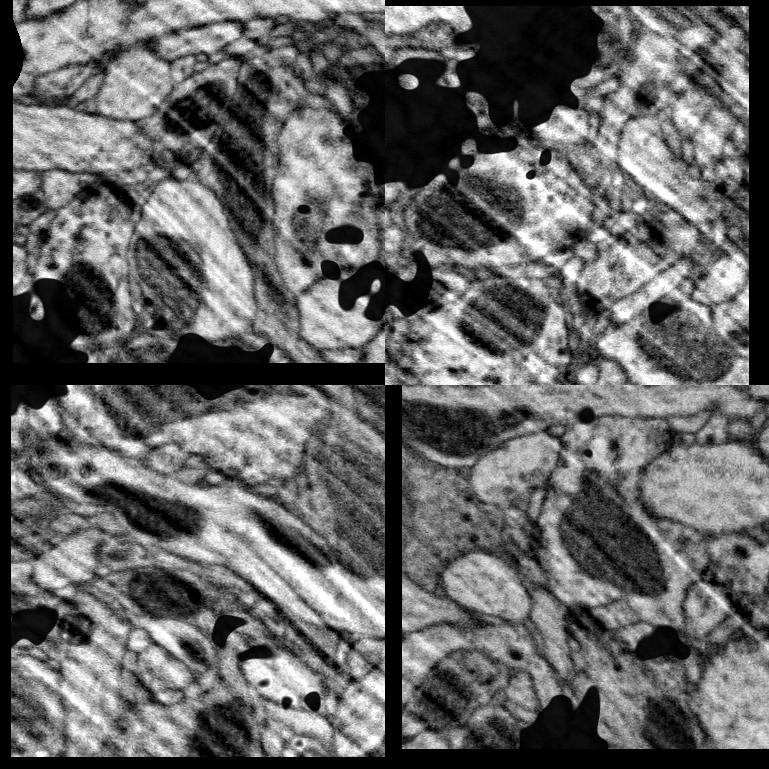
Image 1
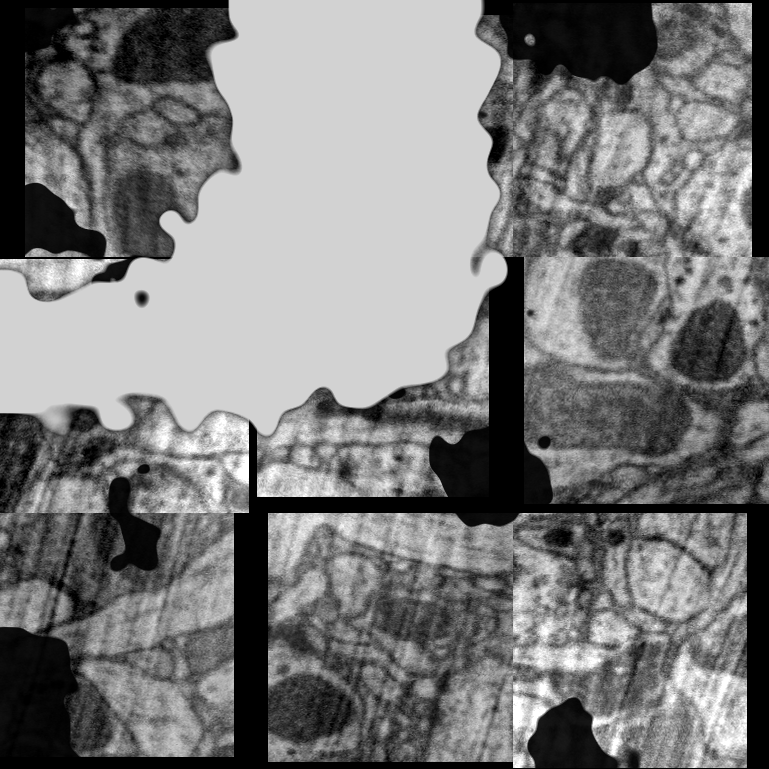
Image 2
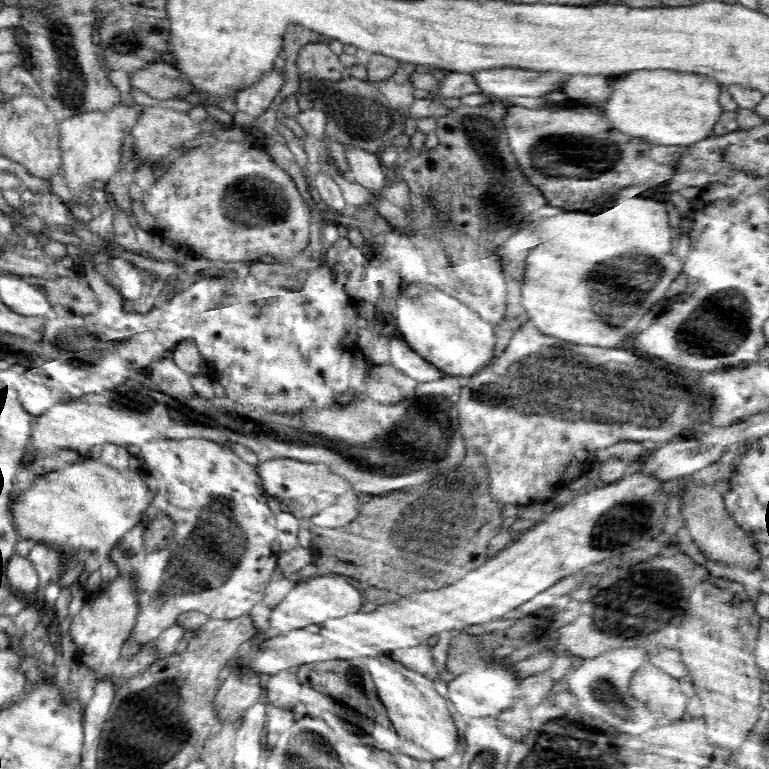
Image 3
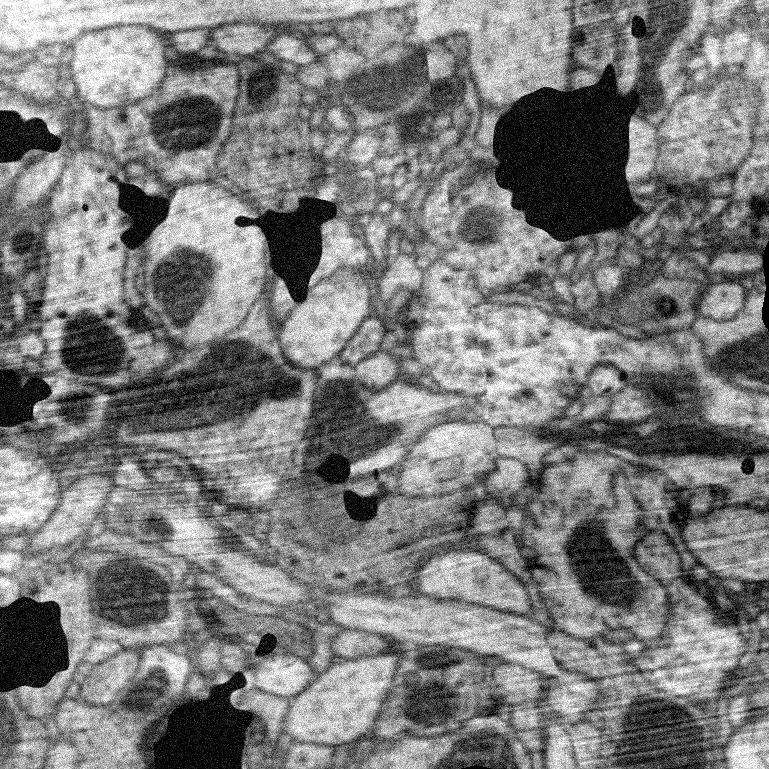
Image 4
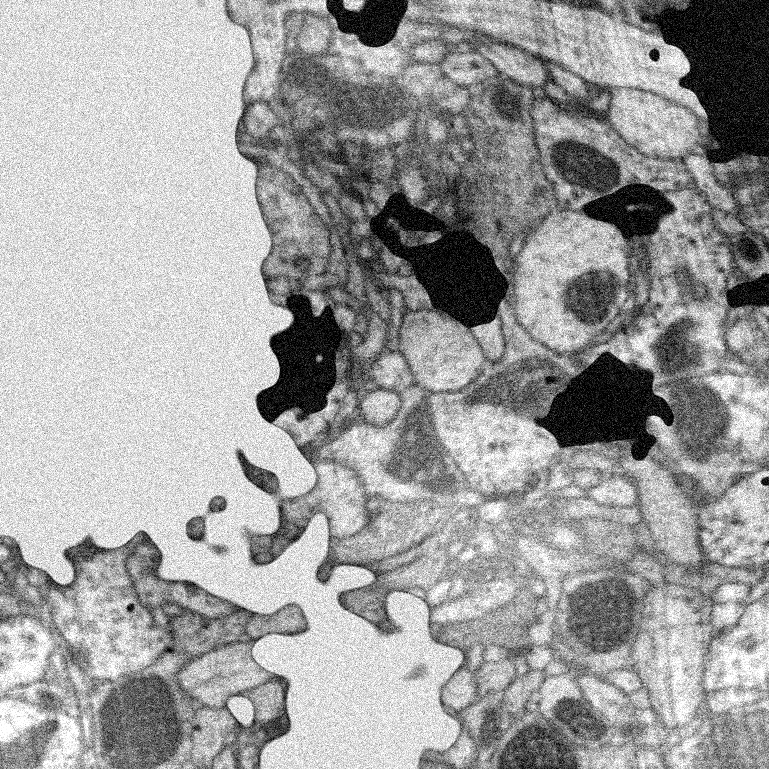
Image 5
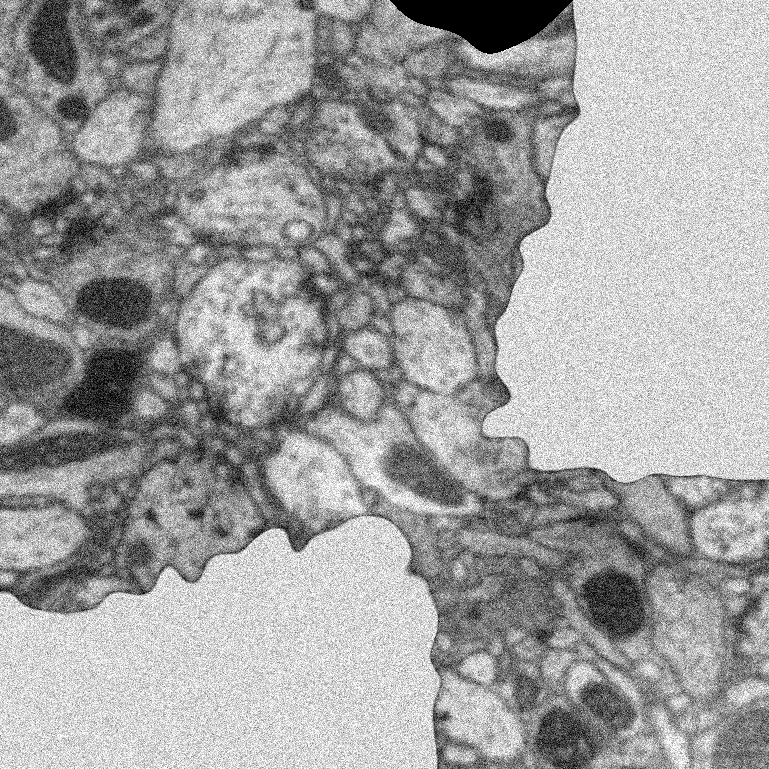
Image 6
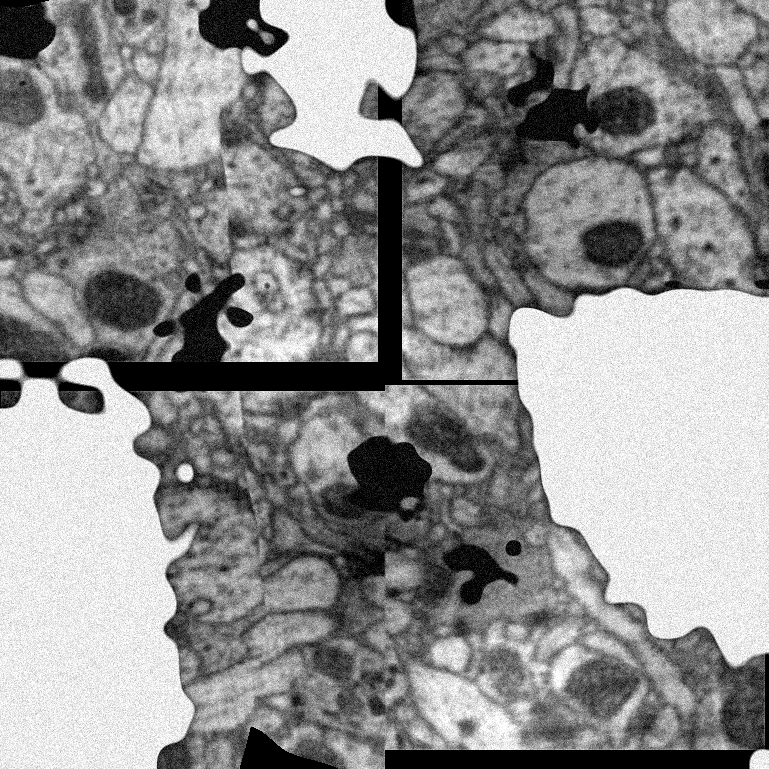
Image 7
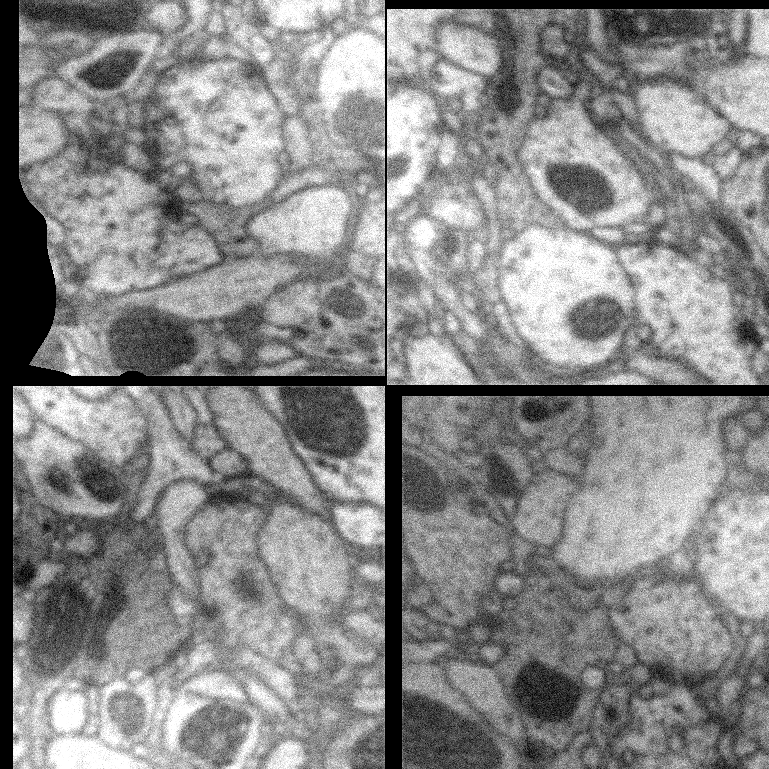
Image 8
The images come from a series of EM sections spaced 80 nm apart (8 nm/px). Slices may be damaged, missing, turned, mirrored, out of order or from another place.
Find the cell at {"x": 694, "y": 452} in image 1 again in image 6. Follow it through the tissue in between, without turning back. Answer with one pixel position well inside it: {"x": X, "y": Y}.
{"x": 29, "y": 538}

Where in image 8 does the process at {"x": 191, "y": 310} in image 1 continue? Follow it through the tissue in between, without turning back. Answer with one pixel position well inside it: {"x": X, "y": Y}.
{"x": 570, "y": 299}

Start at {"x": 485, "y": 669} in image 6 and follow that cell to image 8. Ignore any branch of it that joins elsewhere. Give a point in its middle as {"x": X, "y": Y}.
{"x": 67, "y": 712}

